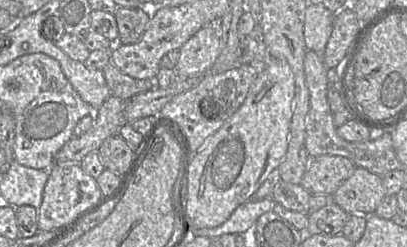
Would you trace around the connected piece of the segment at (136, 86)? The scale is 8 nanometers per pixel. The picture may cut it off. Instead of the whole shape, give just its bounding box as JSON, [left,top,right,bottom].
[102,61,155,101]

